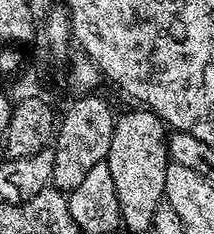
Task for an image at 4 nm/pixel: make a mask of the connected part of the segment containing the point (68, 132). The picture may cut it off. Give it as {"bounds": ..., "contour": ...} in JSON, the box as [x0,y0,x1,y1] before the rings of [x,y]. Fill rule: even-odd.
{"bounds":[51,95,116,191],"contour":[[[79,95],[57,121],[57,132],[53,137],[55,158],[53,159],[53,175],[51,180],[54,188],[70,191],[85,179],[85,174],[97,167],[99,161],[107,160],[111,135],[115,129],[116,114],[102,101],[99,95]]]}

